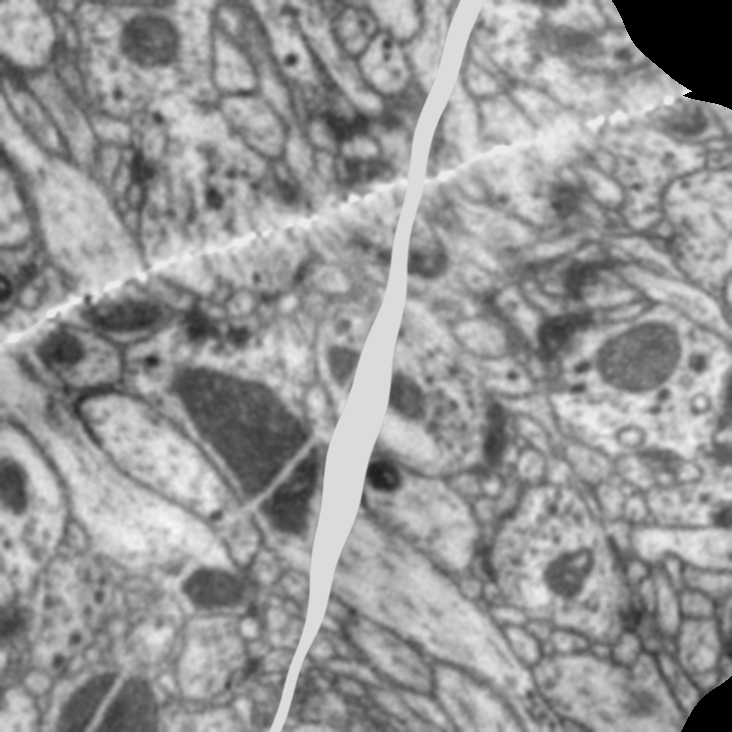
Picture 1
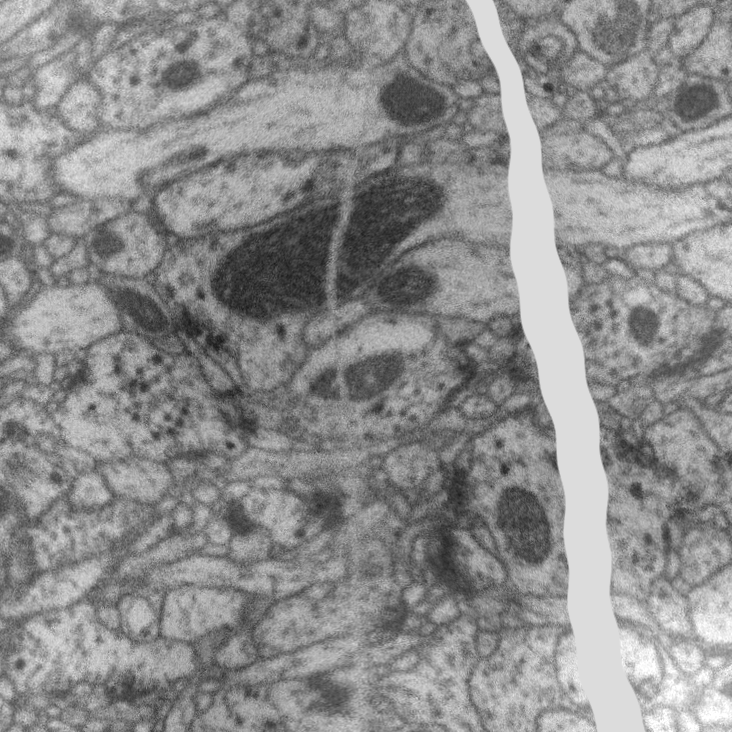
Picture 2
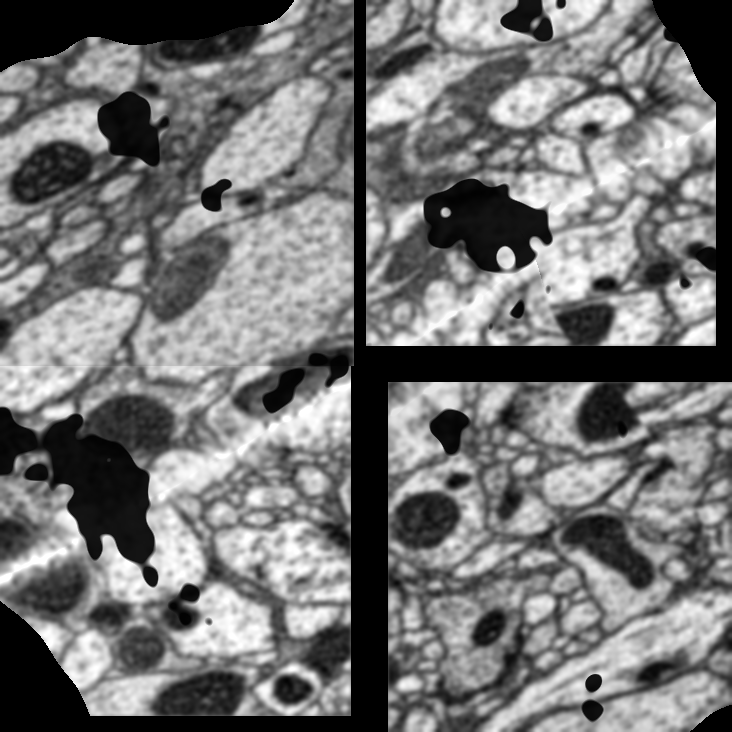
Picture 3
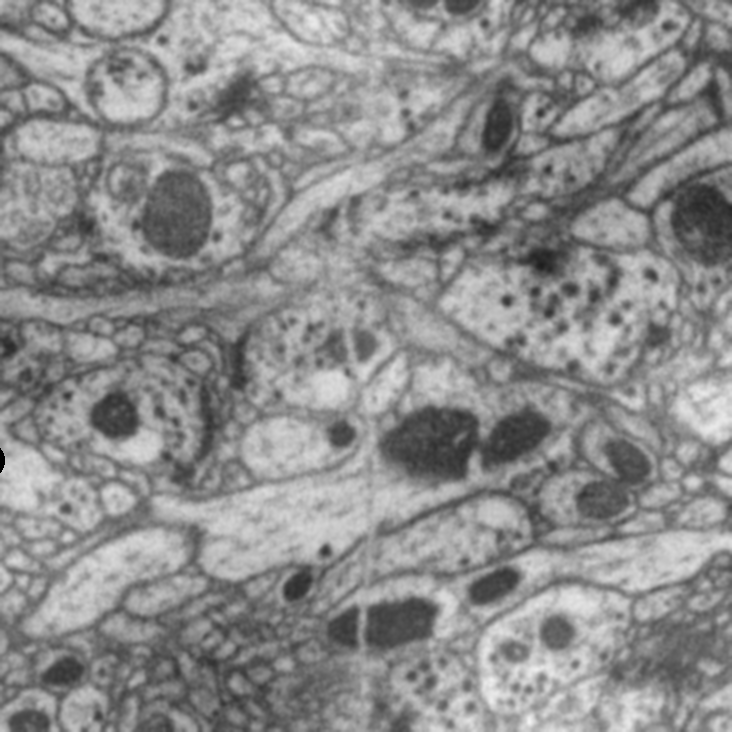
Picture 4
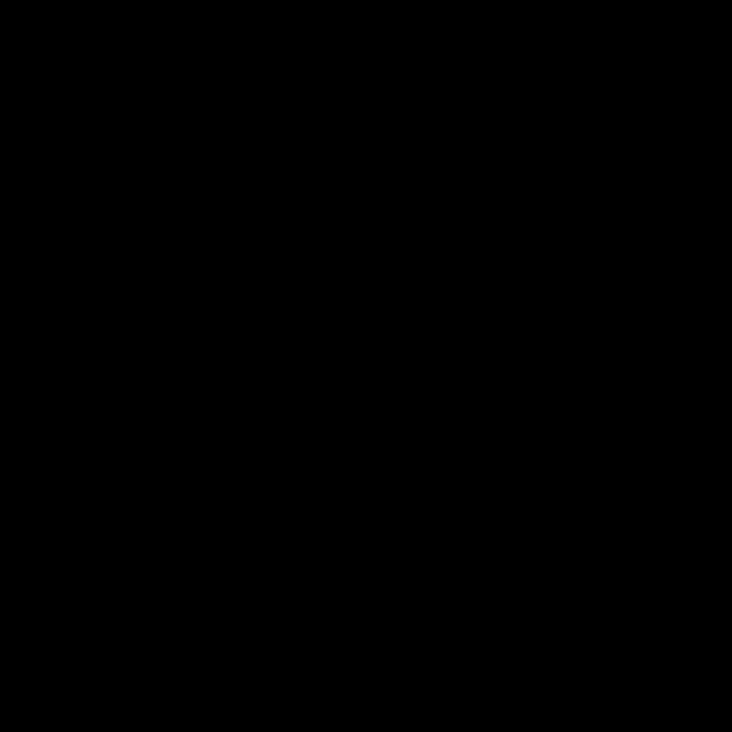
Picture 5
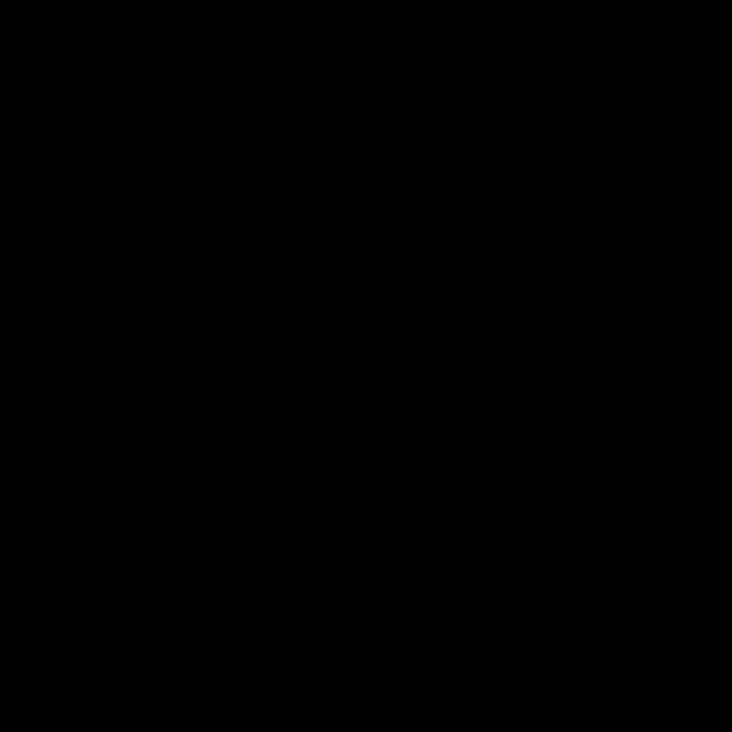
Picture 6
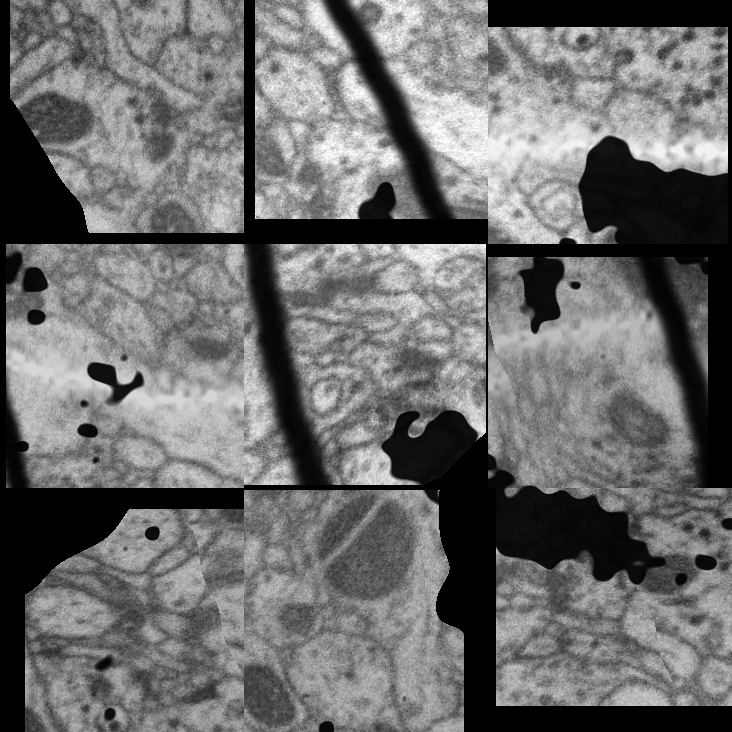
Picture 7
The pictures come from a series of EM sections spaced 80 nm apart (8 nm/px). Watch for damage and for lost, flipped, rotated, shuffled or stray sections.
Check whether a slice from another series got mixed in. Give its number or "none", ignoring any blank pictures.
3

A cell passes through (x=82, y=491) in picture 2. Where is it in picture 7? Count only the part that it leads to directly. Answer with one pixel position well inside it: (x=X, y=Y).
(x=591, y=93)

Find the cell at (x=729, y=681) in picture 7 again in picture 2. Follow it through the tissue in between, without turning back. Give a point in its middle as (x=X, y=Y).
(x=672, y=612)

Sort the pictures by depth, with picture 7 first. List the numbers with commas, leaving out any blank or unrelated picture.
7, 2, 1, 4

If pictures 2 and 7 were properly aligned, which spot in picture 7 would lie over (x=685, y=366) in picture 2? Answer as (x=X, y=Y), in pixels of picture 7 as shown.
(x=326, y=305)

